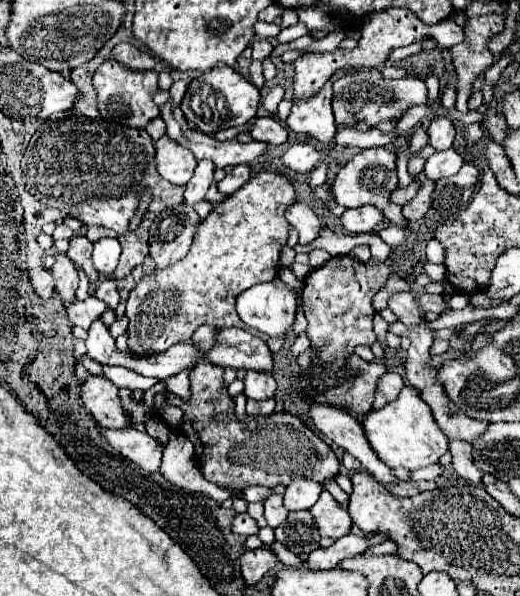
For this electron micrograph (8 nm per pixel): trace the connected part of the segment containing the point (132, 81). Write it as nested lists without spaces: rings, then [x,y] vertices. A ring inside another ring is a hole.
[[[104,60],[94,78],[92,84],[98,92],[98,110],[106,120],[132,126],[132,128],[144,128],[152,118],[160,114],[158,106],[152,102],[152,96],[158,92],[158,74],[156,70],[150,72],[130,72],[130,68],[122,68],[118,60]]]

